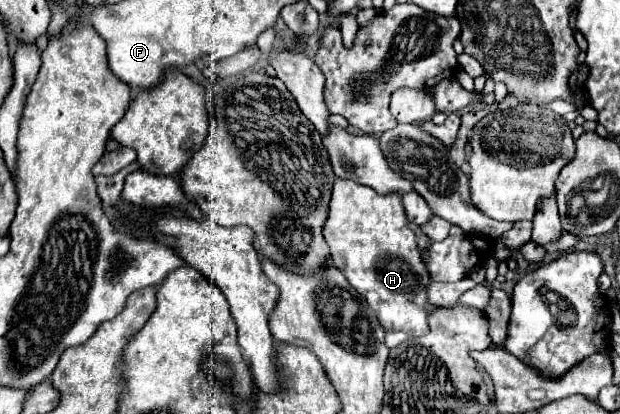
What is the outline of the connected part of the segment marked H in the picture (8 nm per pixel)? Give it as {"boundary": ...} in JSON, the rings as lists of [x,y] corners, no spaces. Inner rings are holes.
{"boundary":[[[336,178],[334,186],[332,186],[332,198],[330,198],[330,204],[328,204],[328,218],[326,218],[322,228],[324,228],[324,240],[328,242],[330,254],[334,258],[334,266],[346,276],[346,280],[358,290],[358,294],[362,294],[368,300],[372,310],[376,310],[376,316],[380,318],[380,324],[384,324],[384,330],[404,330],[408,336],[424,336],[424,334],[428,334],[428,312],[426,312],[424,304],[426,304],[426,288],[430,284],[430,278],[428,278],[428,272],[424,270],[424,262],[420,260],[420,252],[424,250],[424,246],[428,246],[430,240],[422,234],[418,224],[414,224],[414,222],[410,222],[406,218],[400,196],[398,194],[376,194],[376,190],[372,190],[368,186],[362,186],[362,184],[344,180],[344,178]]]}

